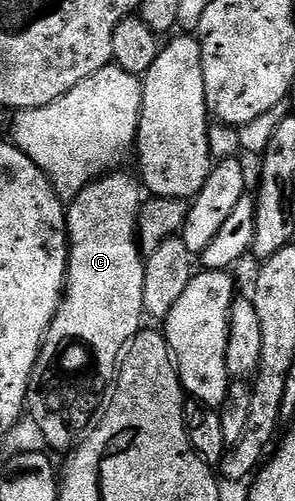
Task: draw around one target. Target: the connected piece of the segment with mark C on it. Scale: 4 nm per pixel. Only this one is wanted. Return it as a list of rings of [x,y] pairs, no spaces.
[[[110,170],[105,174],[93,179],[89,184],[84,186],[84,190],[80,190],[80,194],[76,194],[74,200],[69,201],[66,208],[66,239],[68,241],[68,255],[66,257],[66,287],[62,294],[62,302],[58,305],[58,313],[54,315],[54,320],[50,323],[50,328],[46,331],[46,336],[42,339],[42,348],[38,351],[38,357],[34,363],[34,369],[30,375],[30,384],[32,386],[40,386],[40,370],[48,364],[52,364],[52,360],[56,360],[58,356],[58,346],[62,344],[70,344],[70,342],[82,342],[90,348],[90,360],[94,362],[102,362],[102,366],[113,366],[115,369],[119,367],[120,357],[123,355],[124,349],[135,336],[138,335],[140,329],[143,327],[144,309],[142,303],[144,302],[144,270],[146,265],[144,263],[143,253],[139,249],[139,233],[138,233],[138,213],[142,208],[144,201],[144,188],[137,179],[134,180],[126,172],[118,172],[119,170]]]

